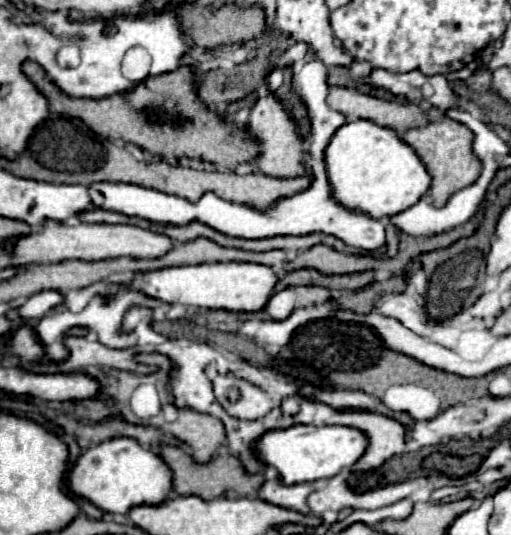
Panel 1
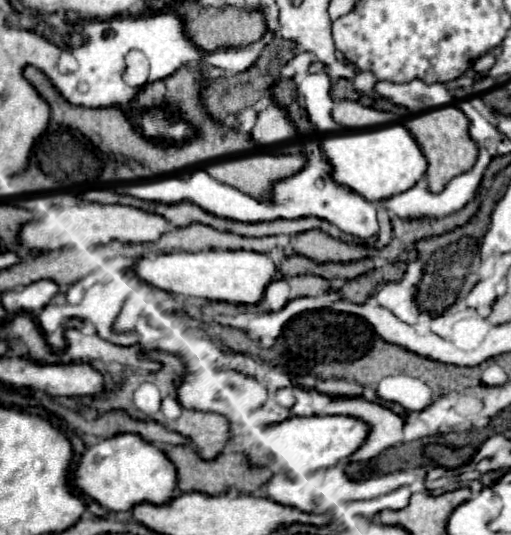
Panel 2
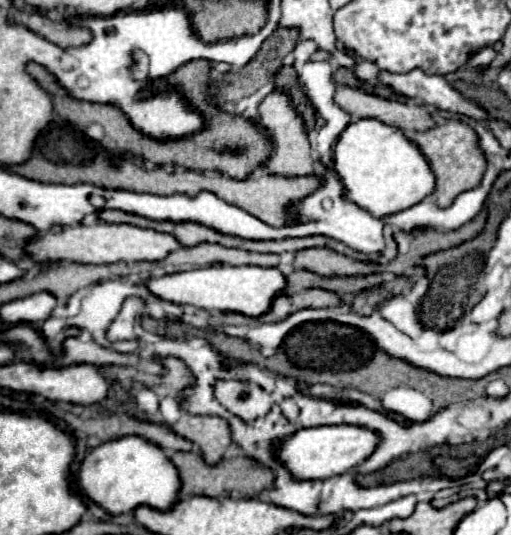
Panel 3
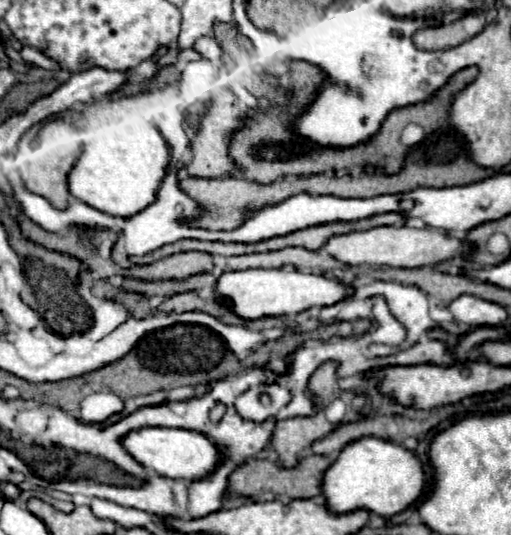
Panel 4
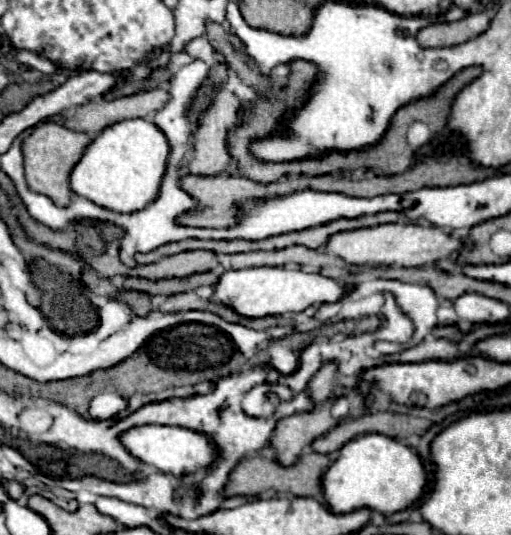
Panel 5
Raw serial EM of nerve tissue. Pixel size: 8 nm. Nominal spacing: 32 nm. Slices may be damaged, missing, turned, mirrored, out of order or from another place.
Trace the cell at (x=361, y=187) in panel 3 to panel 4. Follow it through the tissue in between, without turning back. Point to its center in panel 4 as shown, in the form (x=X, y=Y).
(x=119, y=172)

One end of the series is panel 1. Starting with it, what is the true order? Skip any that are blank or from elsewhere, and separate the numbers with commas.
1, 2, 3, 4, 5

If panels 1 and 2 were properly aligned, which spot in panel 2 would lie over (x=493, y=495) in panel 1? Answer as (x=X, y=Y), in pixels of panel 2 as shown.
(x=488, y=485)

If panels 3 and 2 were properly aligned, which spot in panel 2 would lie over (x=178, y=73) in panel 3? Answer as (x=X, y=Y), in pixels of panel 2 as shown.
(x=177, y=78)

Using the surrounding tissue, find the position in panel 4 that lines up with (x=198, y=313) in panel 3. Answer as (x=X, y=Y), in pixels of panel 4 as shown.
(x=308, y=315)

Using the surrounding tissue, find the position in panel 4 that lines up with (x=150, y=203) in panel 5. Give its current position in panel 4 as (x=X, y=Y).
(x=146, y=205)

